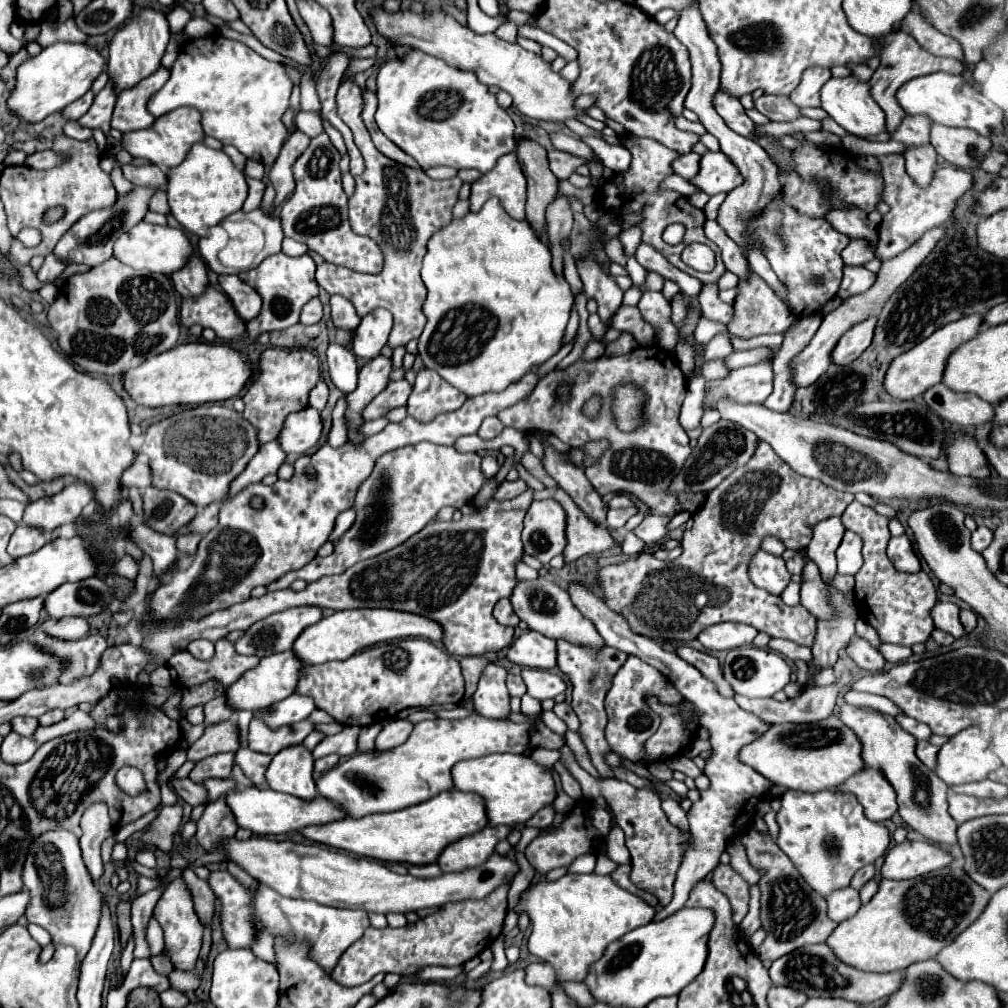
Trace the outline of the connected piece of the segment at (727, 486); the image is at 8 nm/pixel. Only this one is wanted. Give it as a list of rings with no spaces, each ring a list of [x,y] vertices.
[[[761,441],[757,447],[757,453],[745,463],[741,469],[735,469],[721,485],[717,485],[713,491],[709,491],[703,507],[693,515],[693,527],[685,531],[683,535],[683,553],[675,561],[657,561],[653,555],[641,553],[635,559],[629,559],[625,563],[607,565],[599,569],[597,573],[597,585],[601,589],[601,599],[611,611],[617,611],[629,621],[629,627],[633,633],[639,633],[643,637],[651,637],[657,643],[663,641],[677,641],[687,643],[695,639],[703,629],[723,623],[723,621],[737,621],[755,627],[761,633],[767,633],[769,637],[781,637],[789,639],[797,645],[811,647],[813,645],[813,633],[815,633],[815,617],[803,607],[795,605],[789,607],[781,601],[781,597],[753,587],[747,575],[747,563],[749,557],[759,549],[759,543],[765,535],[779,537],[787,549],[803,549],[811,541],[811,529],[817,521],[841,515],[847,505],[855,497],[851,493],[835,491],[827,485],[823,485],[817,479],[801,477],[777,453],[773,453],[771,445]]]

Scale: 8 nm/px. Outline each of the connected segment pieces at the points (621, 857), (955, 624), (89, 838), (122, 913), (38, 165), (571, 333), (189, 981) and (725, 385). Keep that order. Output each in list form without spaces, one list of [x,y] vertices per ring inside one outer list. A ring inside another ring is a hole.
[[[617,823],[611,825],[611,831],[609,831],[609,835],[605,839],[607,839],[607,855],[609,855],[609,859],[613,859],[619,865],[627,863],[629,861],[629,851],[625,847],[623,829]]]
[[[937,601],[937,605],[931,611],[931,617],[933,617],[937,629],[953,635],[955,639],[963,639],[967,635],[963,625],[961,625],[961,621],[959,621],[959,611],[957,611],[955,603]]]
[[[99,801],[93,803],[85,809],[81,817],[81,851],[83,851],[83,861],[91,873],[91,877],[97,881],[103,873],[103,863],[101,863],[101,843],[113,835],[113,821],[109,817],[109,807],[107,803]]]
[[[119,901],[115,913],[117,913],[117,929],[119,929],[121,947],[125,949],[129,933],[131,933],[131,903],[129,901]]]
[[[37,151],[27,157],[25,165],[33,167],[33,169],[51,169],[57,161],[59,161],[59,157],[53,151]]]
[[[573,307],[570,313],[570,319],[568,321],[568,324],[565,330],[563,345],[568,343],[575,337],[575,335],[577,334],[578,326],[579,326],[579,315],[576,308]]]
[[[177,969],[169,975],[169,981],[171,981],[173,989],[177,989],[177,991],[195,991],[195,989],[199,987],[195,975],[181,973],[181,971],[177,971]]]
[[[759,363],[751,367],[733,369],[727,377],[707,381],[703,411],[715,409],[715,403],[721,399],[745,403],[763,403],[773,391],[773,373],[771,363]]]

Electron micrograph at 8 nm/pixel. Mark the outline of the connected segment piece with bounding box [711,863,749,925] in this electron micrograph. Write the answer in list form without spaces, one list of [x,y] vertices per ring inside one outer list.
[[[721,863],[711,875],[711,881],[721,893],[727,895],[733,909],[733,921],[739,925],[739,921],[743,921],[743,917],[749,911],[749,883],[731,865]]]

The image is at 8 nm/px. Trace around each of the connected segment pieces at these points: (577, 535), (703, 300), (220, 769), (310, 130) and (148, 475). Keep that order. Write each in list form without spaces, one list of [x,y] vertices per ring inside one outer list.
[[[543,489],[535,491],[533,495],[533,499],[547,497],[555,497],[557,501],[561,501],[563,509],[567,511],[567,547],[563,551],[567,563],[583,555],[603,553],[617,547],[617,539],[613,539],[609,527],[599,525],[591,517],[587,517],[563,489]]]
[[[705,285],[705,293],[699,297],[699,305],[703,309],[703,315],[713,321],[721,321],[725,325],[733,319],[733,305],[727,305],[717,295],[717,285]]]
[[[217,753],[217,755],[205,757],[203,761],[195,763],[193,771],[189,773],[189,779],[201,783],[207,777],[219,777],[219,779],[229,777],[233,763],[235,763],[235,753]]]
[[[299,111],[294,116],[294,123],[297,129],[309,136],[316,137],[316,134],[324,131],[323,123],[318,112]]]
[[[137,459],[133,463],[133,469],[125,471],[125,477],[121,477],[125,481],[125,487],[139,487],[139,489],[147,489],[153,485],[153,471],[149,469],[149,463],[143,459]]]

